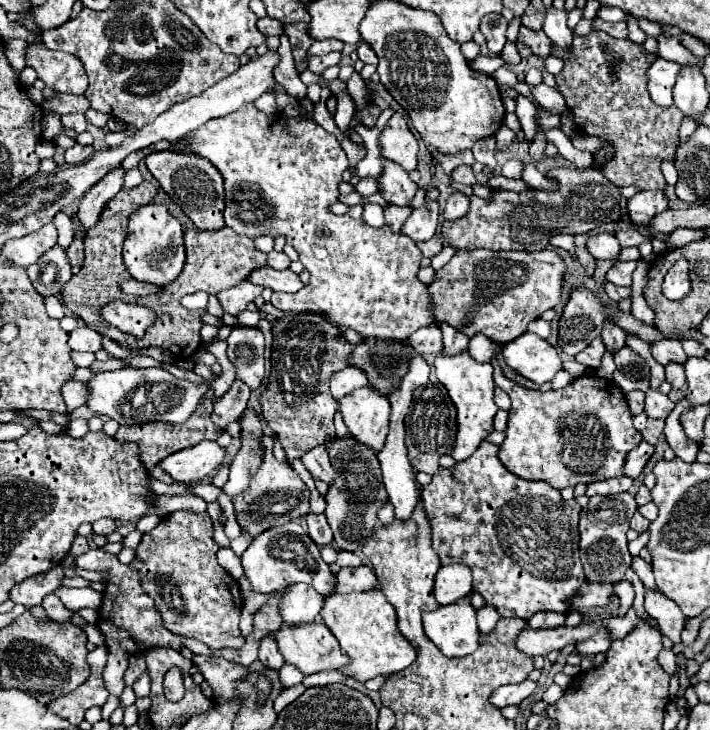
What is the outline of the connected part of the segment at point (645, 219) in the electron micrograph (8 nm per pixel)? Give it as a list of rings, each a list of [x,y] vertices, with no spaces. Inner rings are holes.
[[[641,191],[629,199],[629,217],[633,223],[649,223],[655,215],[667,209],[667,197],[663,191]]]

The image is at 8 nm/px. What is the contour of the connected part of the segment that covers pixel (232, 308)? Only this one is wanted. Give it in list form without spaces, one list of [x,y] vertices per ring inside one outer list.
[[[243,281],[243,283],[239,283],[239,285],[231,287],[231,289],[221,291],[217,297],[221,301],[223,311],[227,311],[231,315],[237,315],[243,309],[247,309],[247,305],[253,303],[261,293],[263,293],[261,285],[255,285],[251,281]]]

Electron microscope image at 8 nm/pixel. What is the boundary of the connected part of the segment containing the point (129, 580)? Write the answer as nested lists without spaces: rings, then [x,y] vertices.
[[[91,549],[85,555],[75,559],[75,565],[79,569],[89,569],[89,571],[107,571],[110,573],[104,583],[105,590],[103,601],[99,613],[99,627],[107,637],[107,647],[109,647],[109,663],[103,671],[103,679],[105,679],[105,687],[109,689],[109,693],[113,697],[119,697],[125,689],[125,681],[123,681],[123,673],[127,669],[127,659],[133,653],[143,653],[151,647],[173,647],[173,649],[181,649],[181,641],[177,635],[173,635],[171,631],[167,631],[163,627],[163,621],[155,609],[153,599],[149,599],[147,593],[143,593],[141,585],[139,585],[139,575],[137,571],[133,571],[129,565],[124,565],[117,561],[115,555],[105,553],[103,549]]]

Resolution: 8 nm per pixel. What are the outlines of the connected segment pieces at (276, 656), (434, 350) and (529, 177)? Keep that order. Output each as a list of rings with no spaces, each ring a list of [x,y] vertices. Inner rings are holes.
[[[275,631],[267,633],[263,639],[261,639],[261,647],[259,647],[259,659],[265,667],[271,667],[271,669],[281,669],[283,665],[283,655],[279,653],[277,649],[277,641],[275,641]]]
[[[431,325],[431,327],[421,327],[419,331],[415,331],[411,337],[409,337],[411,345],[415,347],[417,353],[421,355],[437,355],[441,349],[443,349],[443,339],[441,339],[441,329],[437,325]]]
[[[525,165],[525,171],[521,175],[533,189],[543,189],[543,191],[557,191],[559,183],[547,175],[543,175],[535,165]]]

